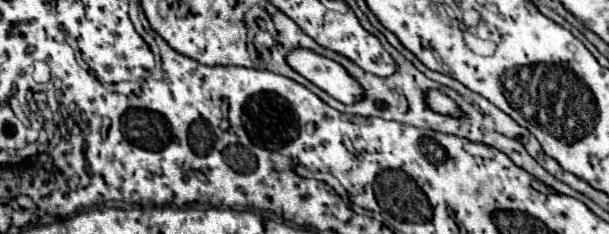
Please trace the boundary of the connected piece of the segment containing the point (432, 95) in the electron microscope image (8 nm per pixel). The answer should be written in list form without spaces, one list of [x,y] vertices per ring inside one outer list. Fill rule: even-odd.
[[[425,90],[425,102],[433,112],[445,114],[445,116],[453,116],[453,118],[461,118],[463,110],[455,104],[455,100],[451,100],[445,92],[441,90]]]

